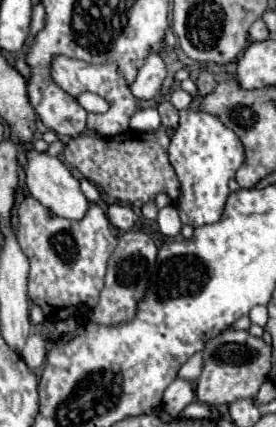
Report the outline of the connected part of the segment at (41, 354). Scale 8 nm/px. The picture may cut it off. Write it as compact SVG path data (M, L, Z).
M36 333L27 339L21 357L28 367L38 369L44 363L44 359L46 359L46 337L48 337L46 333Z

